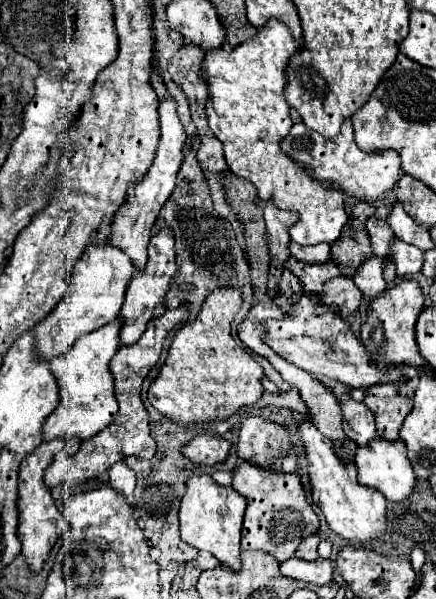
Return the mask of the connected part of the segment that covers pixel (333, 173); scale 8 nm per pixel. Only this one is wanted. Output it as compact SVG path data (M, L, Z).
M346 119L342 123L342 129L340 129L340 135L332 137L332 139L324 139L320 133L308 129L304 123L296 123L290 133L282 139L282 151L292 155L292 159L308 165L314 169L314 175L316 179L324 181L324 183L330 183L334 181L336 185L332 187L338 187L340 191L344 191L346 195L358 195L360 199L368 199L370 203L380 199L386 191L390 191L396 183L398 183L398 177L400 177L400 155L396 151L372 151L372 153L366 153L362 149L356 147L354 143L354 135L352 135L352 121Z

